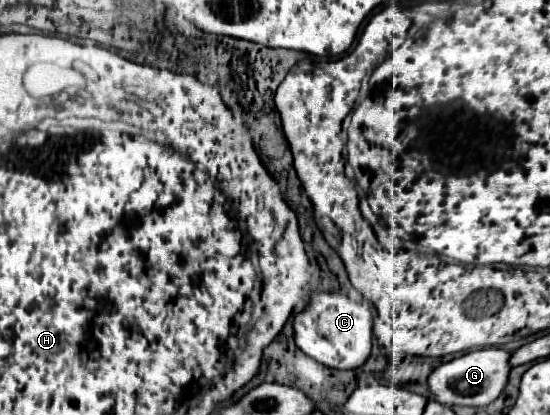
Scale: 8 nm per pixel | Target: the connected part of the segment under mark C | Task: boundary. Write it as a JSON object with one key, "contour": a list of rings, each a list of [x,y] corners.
{"contour":[[[313,293],[303,313],[295,315],[295,343],[315,361],[333,369],[357,369],[371,353],[371,315],[357,301],[341,293]]]}

